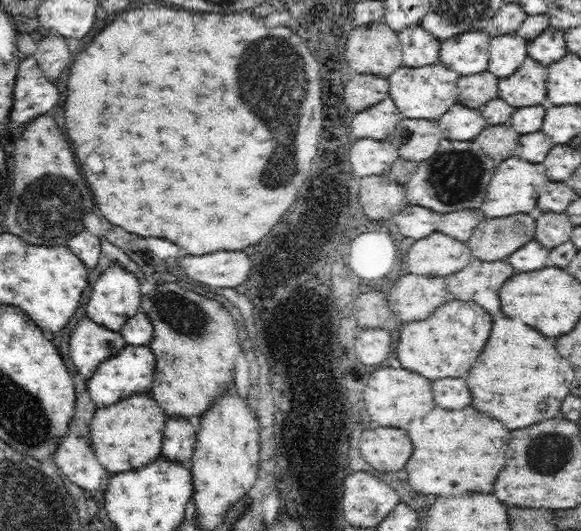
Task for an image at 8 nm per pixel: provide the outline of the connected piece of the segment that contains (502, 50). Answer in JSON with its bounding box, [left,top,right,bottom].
[488,33,528,78]

